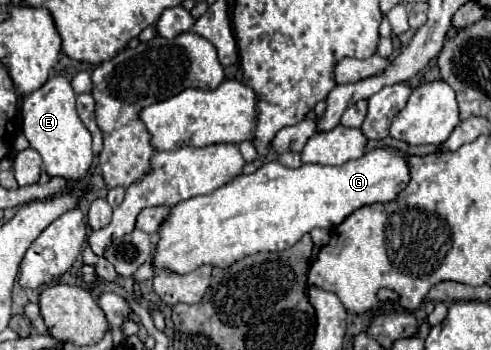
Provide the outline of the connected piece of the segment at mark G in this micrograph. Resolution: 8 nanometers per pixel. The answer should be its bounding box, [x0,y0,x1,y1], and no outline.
[152,145,410,275]

